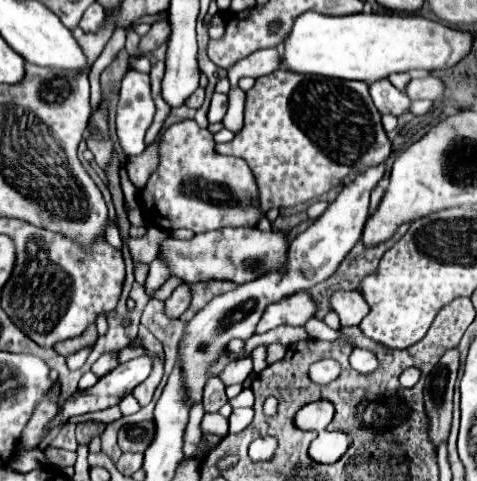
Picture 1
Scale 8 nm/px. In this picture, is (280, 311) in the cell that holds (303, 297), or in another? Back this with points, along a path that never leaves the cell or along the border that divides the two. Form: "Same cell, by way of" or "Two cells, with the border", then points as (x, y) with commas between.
Same cell, by way of (288, 310)

